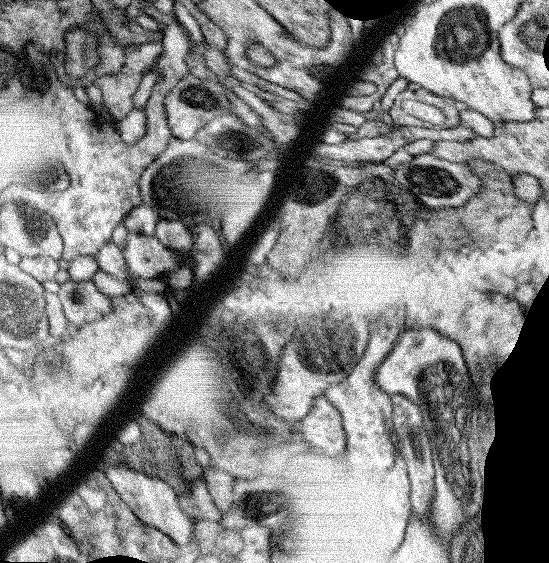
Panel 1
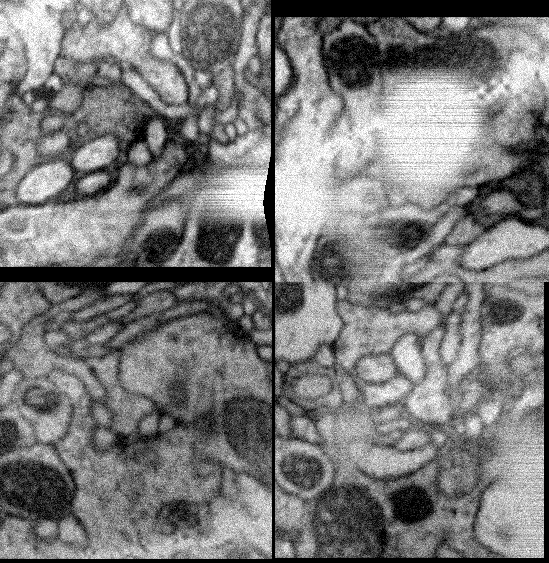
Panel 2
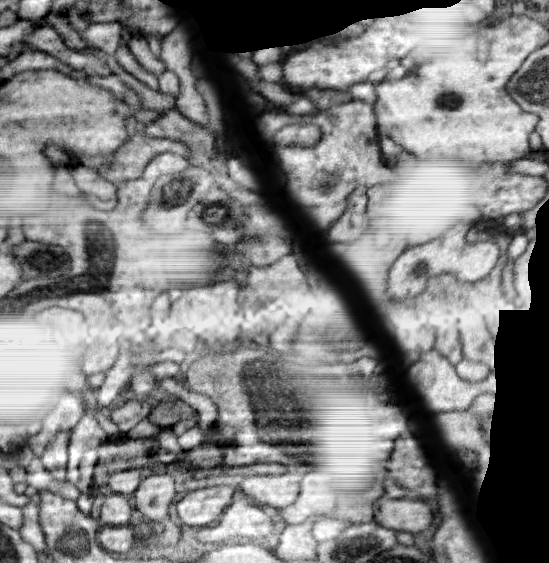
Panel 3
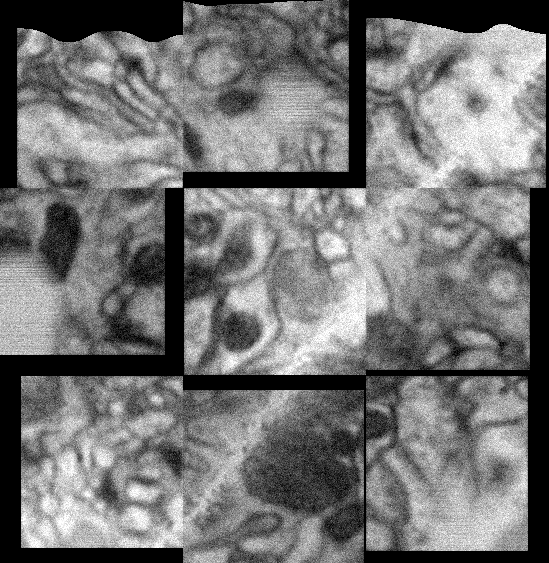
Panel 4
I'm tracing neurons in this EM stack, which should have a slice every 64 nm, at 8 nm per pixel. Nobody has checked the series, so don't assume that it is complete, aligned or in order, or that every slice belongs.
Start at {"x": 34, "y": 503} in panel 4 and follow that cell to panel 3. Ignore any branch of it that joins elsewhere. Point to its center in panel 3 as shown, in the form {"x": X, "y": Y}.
{"x": 11, "y": 516}

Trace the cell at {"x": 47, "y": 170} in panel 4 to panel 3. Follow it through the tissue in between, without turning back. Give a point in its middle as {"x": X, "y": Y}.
{"x": 52, "y": 154}

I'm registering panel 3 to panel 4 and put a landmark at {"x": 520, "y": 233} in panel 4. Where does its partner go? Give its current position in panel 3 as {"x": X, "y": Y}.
{"x": 513, "y": 209}

